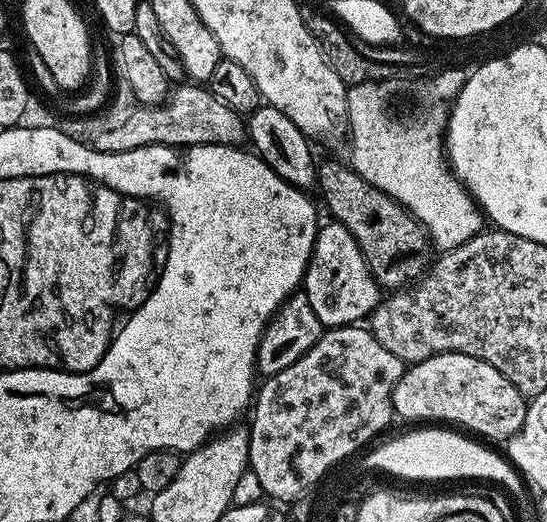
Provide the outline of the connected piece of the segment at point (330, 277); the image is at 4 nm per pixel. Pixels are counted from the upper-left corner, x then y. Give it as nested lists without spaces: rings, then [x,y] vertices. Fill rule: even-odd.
[[[328,220],[325,226],[323,223],[317,229],[312,255],[304,273],[302,293],[309,298],[310,307],[324,328],[363,323],[380,303],[382,288],[366,264],[358,240],[350,236],[342,223]]]

